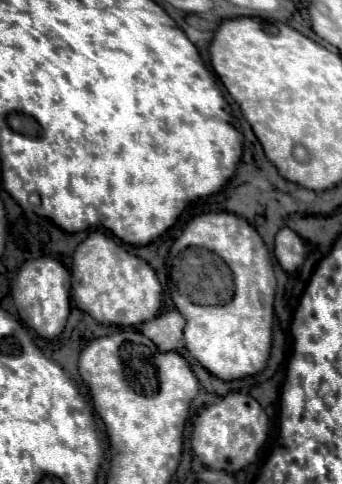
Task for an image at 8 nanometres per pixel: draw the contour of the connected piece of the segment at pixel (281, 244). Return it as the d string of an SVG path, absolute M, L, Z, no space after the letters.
M284 227L278 231L276 235L276 243L274 243L274 255L280 263L280 267L286 273L294 273L302 267L304 257L306 257L306 245L302 241L302 237L298 237L292 229Z

